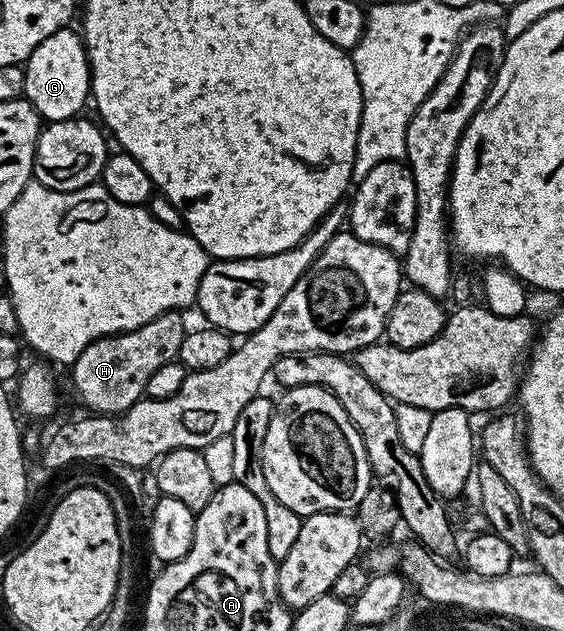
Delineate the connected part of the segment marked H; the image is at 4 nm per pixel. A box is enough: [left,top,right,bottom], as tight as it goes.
[72,310,188,416]

